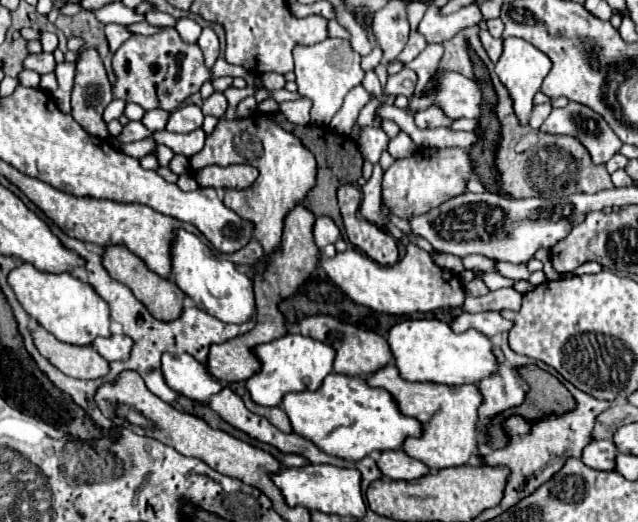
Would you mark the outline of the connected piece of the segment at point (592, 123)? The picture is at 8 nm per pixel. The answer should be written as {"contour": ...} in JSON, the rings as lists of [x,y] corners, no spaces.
{"contour":[[[568,102],[564,108],[552,108],[550,116],[540,126],[540,132],[574,136],[590,152],[594,164],[606,164],[620,148],[622,142],[608,126],[608,122],[578,102]]]}

